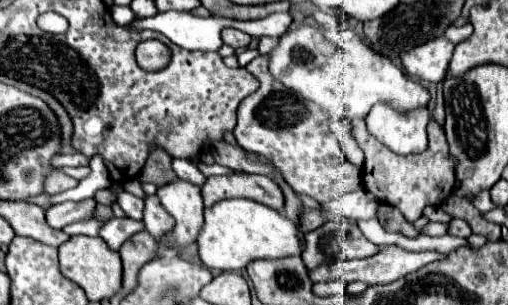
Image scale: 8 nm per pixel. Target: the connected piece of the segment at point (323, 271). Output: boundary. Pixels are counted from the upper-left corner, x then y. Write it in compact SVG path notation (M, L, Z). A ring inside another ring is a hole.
M385 245L377 255L373 257L367 257L367 259L352 259L352 260L340 260L331 263L331 265L323 265L323 267L317 267L315 271L309 273L311 281L313 283L319 283L319 281L335 281L335 279L341 279L345 283L353 283L353 281L363 281L367 283L369 287L373 285L383 285L383 283L391 283L399 277L405 277L417 269L421 269L423 265L435 261L435 259L441 259L445 257L443 253L437 253L437 251L423 251L423 253L411 253L411 251L405 251L397 245Z

